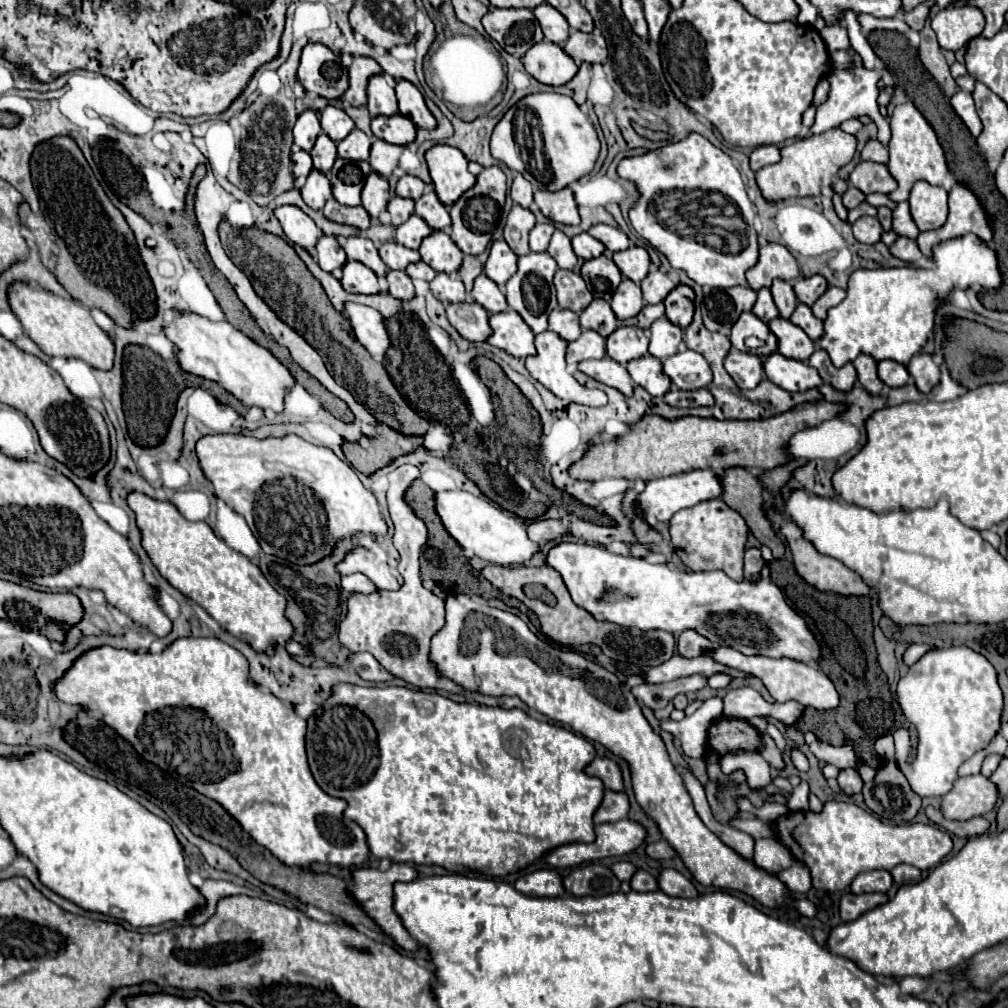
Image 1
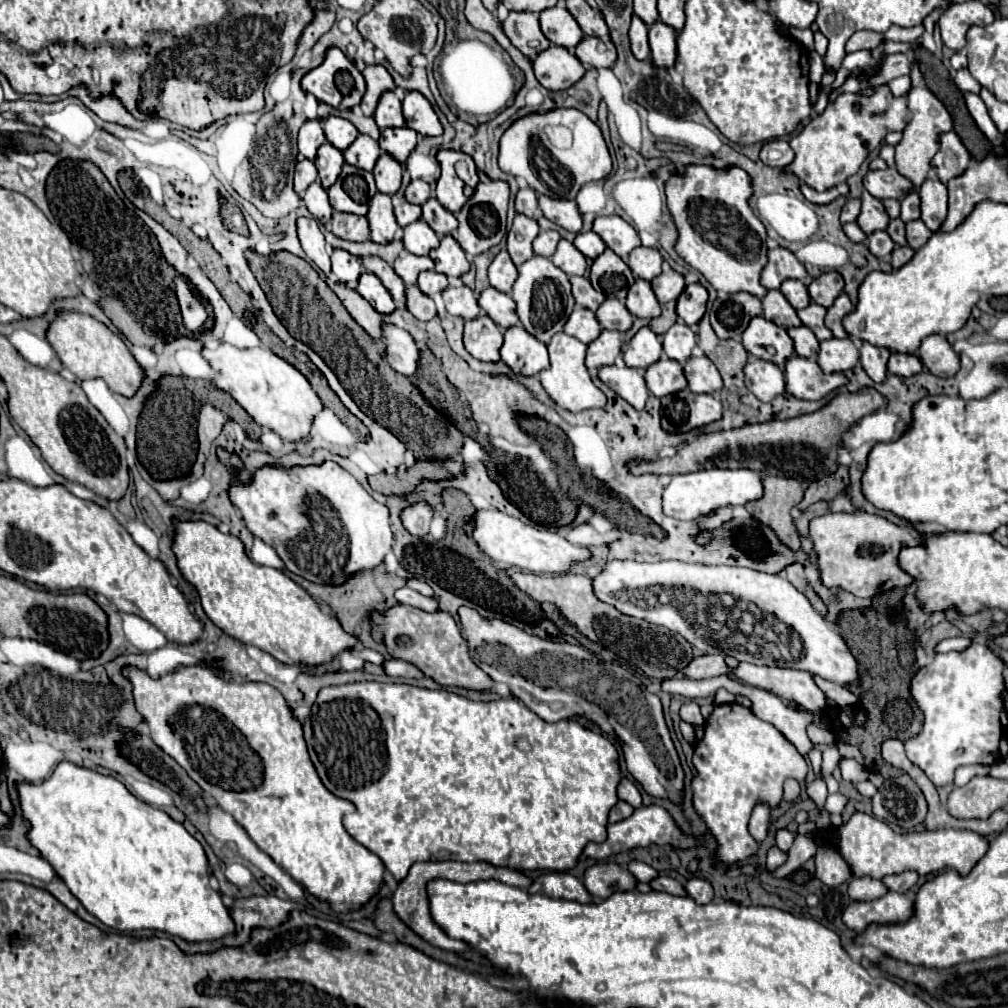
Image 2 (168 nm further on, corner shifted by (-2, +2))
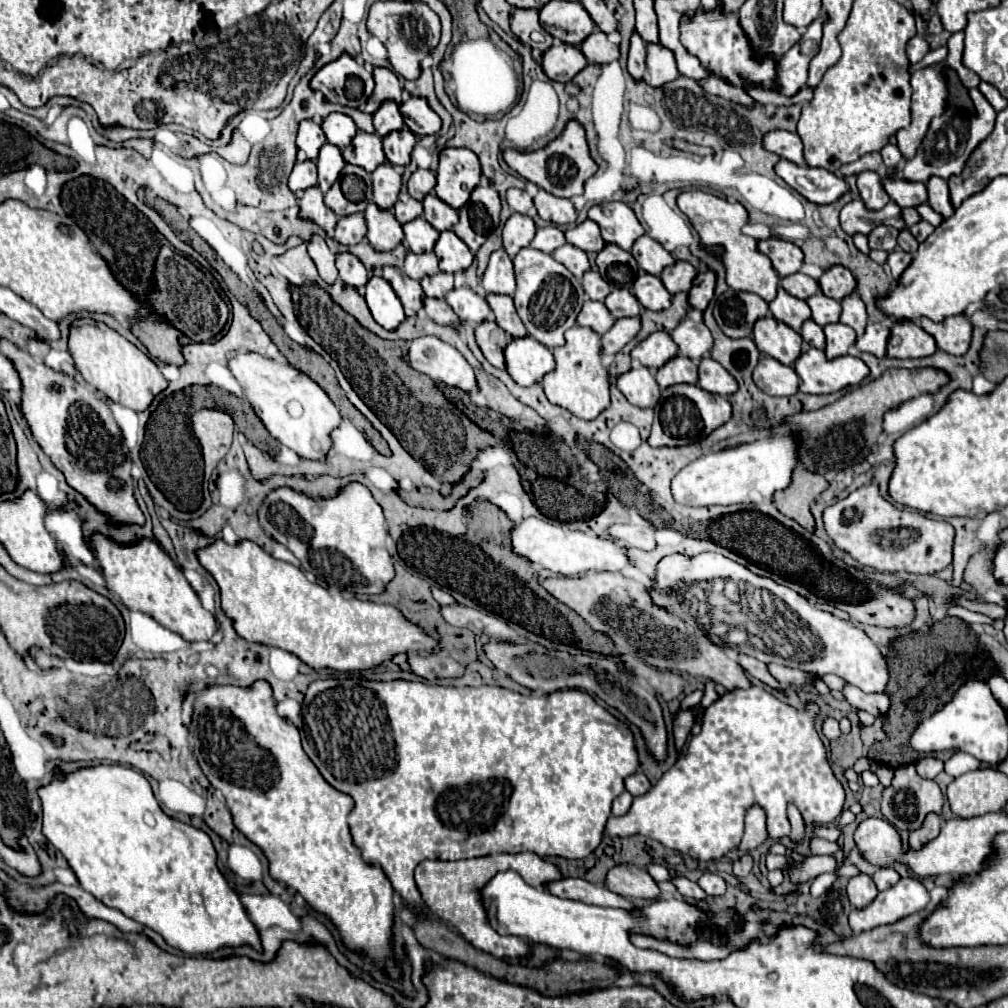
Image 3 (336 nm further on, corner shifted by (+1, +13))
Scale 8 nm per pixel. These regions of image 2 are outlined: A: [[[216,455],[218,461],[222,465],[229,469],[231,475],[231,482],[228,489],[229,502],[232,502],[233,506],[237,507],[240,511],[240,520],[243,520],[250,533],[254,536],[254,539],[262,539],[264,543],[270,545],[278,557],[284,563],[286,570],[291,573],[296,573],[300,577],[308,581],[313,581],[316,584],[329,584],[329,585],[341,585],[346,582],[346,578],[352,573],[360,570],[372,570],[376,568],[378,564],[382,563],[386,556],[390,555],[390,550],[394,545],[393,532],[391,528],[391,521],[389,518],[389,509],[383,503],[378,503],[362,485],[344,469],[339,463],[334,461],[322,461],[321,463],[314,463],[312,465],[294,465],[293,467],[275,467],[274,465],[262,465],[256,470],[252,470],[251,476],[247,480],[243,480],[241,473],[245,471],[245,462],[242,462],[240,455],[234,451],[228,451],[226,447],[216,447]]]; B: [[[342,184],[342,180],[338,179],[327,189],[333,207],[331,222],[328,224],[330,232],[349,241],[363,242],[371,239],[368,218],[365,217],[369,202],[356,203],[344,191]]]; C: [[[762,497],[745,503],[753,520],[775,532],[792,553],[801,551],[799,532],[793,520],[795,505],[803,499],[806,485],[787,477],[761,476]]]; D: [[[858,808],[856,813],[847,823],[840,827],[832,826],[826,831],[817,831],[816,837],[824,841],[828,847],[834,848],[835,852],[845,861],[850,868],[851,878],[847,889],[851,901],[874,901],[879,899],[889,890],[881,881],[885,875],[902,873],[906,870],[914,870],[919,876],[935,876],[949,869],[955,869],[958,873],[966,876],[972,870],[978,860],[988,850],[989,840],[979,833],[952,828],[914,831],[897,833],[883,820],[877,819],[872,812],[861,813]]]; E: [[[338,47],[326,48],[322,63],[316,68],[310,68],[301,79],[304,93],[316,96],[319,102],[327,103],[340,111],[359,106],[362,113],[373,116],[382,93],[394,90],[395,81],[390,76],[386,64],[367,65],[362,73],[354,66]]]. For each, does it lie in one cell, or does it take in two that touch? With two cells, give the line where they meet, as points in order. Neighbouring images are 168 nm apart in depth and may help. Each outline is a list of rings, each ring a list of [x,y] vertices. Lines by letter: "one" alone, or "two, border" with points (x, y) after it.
A: one
B: two, border (333, 210), (353, 212), (364, 216)
C: one
D: two, border (851, 876), (861, 877), (869, 875), (881, 879)
E: two, border (361, 73), (365, 88), (359, 100), (359, 105)

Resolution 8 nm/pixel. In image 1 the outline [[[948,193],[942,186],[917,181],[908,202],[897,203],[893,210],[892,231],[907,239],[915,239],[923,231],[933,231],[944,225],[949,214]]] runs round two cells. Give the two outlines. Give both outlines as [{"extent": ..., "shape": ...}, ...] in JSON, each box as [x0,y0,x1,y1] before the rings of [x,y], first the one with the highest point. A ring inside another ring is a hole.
[{"extent":[909,181,949,232],"shape":[[[917,181],[909,199],[909,209],[920,232],[933,231],[944,225],[949,214],[948,193],[942,186]]]},{"extent":[892,202,921,241],"shape":[[[908,202],[897,203],[896,209],[893,210],[892,231],[899,237],[912,239],[912,241],[920,235],[921,232],[910,214]]]}]

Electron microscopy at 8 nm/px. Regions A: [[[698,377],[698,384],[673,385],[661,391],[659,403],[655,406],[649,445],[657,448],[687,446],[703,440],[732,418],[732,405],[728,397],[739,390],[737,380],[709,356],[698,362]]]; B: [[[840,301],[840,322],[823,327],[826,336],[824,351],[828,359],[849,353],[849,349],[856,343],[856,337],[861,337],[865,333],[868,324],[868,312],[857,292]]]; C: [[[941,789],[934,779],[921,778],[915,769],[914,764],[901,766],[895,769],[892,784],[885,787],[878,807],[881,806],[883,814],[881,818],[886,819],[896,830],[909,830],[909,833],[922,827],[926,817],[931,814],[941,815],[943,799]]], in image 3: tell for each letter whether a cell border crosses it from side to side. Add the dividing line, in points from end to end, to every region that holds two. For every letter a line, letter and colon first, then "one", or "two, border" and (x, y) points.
A: two, border (697, 384), (712, 393), (718, 393), (727, 397)
B: two, border (840, 322), (846, 323), (858, 336)
C: one

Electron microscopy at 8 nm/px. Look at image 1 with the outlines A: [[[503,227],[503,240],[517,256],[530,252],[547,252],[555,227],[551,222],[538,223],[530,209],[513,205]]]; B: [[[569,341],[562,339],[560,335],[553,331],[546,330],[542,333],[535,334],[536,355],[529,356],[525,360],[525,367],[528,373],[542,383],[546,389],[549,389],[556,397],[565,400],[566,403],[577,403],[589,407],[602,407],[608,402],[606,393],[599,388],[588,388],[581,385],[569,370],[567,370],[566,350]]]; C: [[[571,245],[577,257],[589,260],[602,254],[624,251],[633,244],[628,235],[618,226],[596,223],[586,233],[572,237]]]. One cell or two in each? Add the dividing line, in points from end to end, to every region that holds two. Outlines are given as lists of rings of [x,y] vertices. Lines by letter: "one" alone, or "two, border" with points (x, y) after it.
A: two, border (537, 222), (528, 233), (528, 247), (531, 251)
B: one
C: two, border (586, 232), (596, 238), (608, 252)

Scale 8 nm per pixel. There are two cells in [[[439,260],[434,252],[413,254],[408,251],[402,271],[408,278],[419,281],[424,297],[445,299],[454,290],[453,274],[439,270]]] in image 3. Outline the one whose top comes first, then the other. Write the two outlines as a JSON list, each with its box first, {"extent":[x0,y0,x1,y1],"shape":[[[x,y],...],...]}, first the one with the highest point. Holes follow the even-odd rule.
[{"extent":[402,251,440,281],"shape":[[[408,251],[402,271],[408,278],[415,281],[423,281],[426,277],[435,277],[440,272],[439,260],[434,252],[424,254],[413,254]]]},{"extent":[421,272,454,299],"shape":[[[438,272],[435,277],[426,277],[421,281],[424,297],[445,299],[447,293],[454,290],[454,273]]]}]

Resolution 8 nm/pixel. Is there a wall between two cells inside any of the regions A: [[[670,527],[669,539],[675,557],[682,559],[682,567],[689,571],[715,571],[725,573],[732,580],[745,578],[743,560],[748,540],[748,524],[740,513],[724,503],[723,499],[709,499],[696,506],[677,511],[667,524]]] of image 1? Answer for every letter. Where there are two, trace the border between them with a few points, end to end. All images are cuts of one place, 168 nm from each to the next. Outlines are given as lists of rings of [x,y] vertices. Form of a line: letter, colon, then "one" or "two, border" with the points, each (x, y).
A: one

